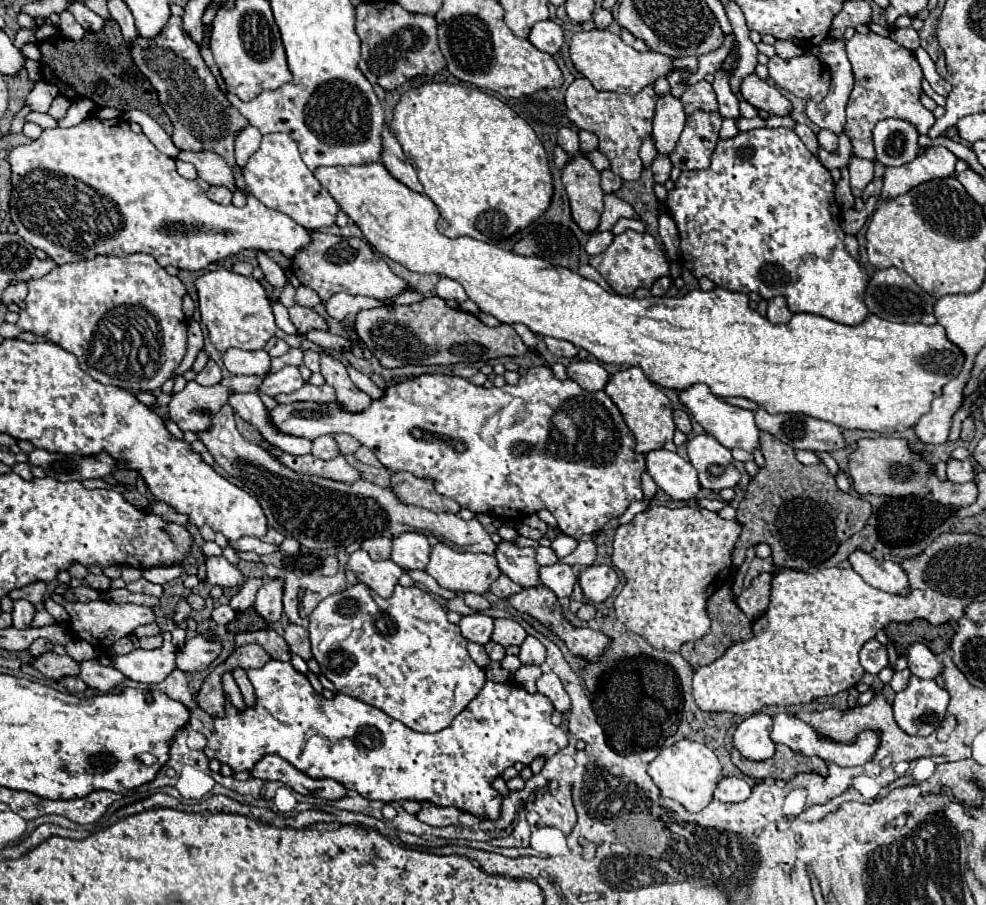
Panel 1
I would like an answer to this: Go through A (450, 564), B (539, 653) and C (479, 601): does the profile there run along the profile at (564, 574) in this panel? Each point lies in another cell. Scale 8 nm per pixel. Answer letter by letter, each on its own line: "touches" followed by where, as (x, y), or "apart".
A: apart
B: apart
C: apart

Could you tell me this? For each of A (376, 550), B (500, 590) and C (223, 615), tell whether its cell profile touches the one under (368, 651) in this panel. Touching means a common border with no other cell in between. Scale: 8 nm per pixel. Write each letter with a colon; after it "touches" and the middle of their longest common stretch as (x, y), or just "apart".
A: apart
B: apart
C: apart

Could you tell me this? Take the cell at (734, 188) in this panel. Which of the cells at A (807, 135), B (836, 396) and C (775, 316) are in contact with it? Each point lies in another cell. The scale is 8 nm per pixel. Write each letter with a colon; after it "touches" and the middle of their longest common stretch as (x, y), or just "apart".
A: touches (803, 142)
B: touches (832, 319)
C: touches (785, 301)

